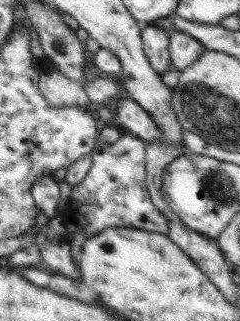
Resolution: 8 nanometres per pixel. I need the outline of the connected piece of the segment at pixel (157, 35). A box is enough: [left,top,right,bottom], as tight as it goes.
[140,22,171,76]

